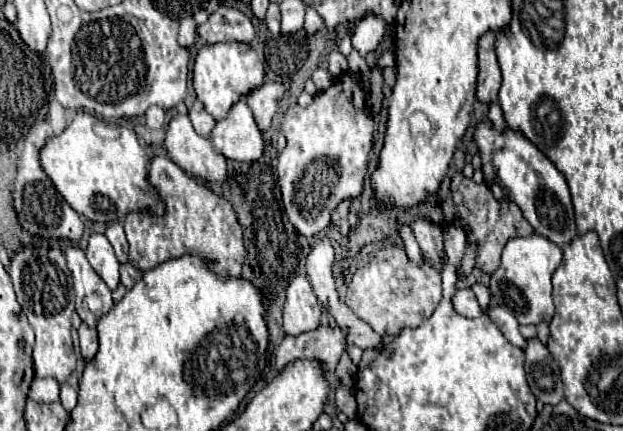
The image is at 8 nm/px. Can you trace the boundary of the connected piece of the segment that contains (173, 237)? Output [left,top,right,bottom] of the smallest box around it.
[123,157,245,277]

